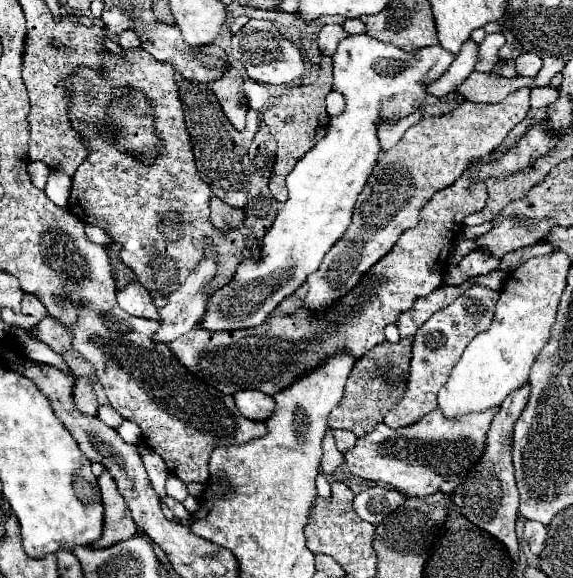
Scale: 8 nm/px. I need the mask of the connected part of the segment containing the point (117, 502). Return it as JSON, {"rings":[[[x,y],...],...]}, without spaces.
{"rings":[[[105,470],[99,480],[97,480],[99,488],[101,488],[101,502],[103,502],[103,534],[99,538],[99,542],[95,542],[95,546],[91,548],[109,548],[117,542],[123,542],[127,538],[133,538],[137,534],[137,526],[131,518],[131,512],[123,500],[123,496],[119,494],[115,480],[111,478],[111,474]]]}

